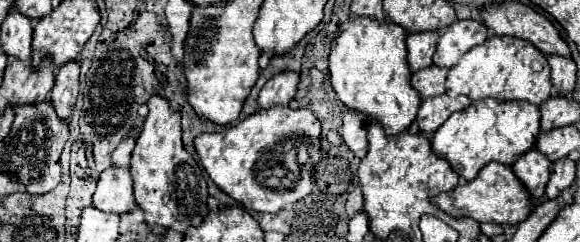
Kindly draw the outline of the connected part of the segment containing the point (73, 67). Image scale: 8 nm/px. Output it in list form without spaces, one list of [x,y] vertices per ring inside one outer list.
[[[67,62],[59,68],[55,76],[55,86],[51,90],[51,102],[59,118],[71,118],[71,110],[75,106],[75,98],[79,94],[79,62]]]

